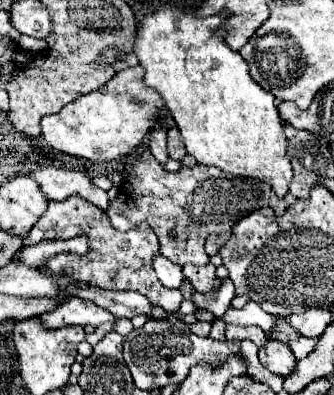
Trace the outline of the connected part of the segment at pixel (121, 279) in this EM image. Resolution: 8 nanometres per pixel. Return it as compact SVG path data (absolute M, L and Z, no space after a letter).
M69 196L63 202L49 202L47 212L37 220L33 230L25 238L25 246L37 244L39 240L59 240L59 238L73 238L79 234L89 236L89 252L85 256L77 256L69 253L59 253L49 260L49 268L53 272L67 272L75 280L87 282L91 286L99 288L111 288L111 290L135 290L149 298L151 304L161 306L165 312L177 312L179 304L183 300L181 290L165 288L155 270L151 268L151 258L159 252L157 236L145 222L139 224L135 230L119 232L111 226L109 216L99 210L97 206L91 206L81 196Z

